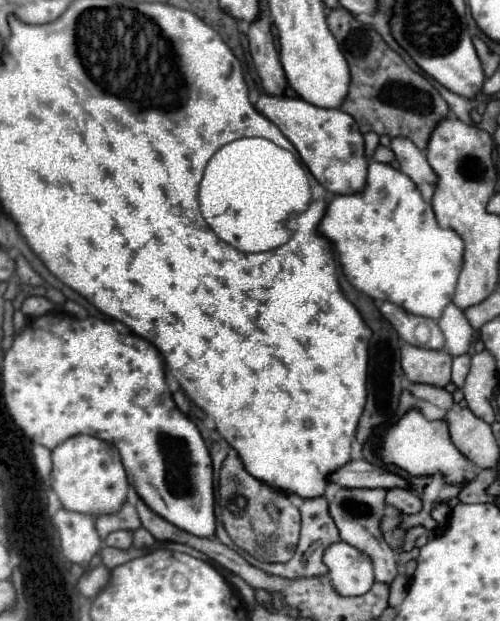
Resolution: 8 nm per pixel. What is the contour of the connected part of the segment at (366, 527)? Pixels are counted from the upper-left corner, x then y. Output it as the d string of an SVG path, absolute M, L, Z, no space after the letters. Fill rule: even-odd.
M341 488L333 502L329 502L329 514L341 534L341 540L355 546L357 550L365 552L373 560L375 580L391 582L397 576L397 562L393 548L385 542L381 520L385 518L385 490L367 490L367 488Z

